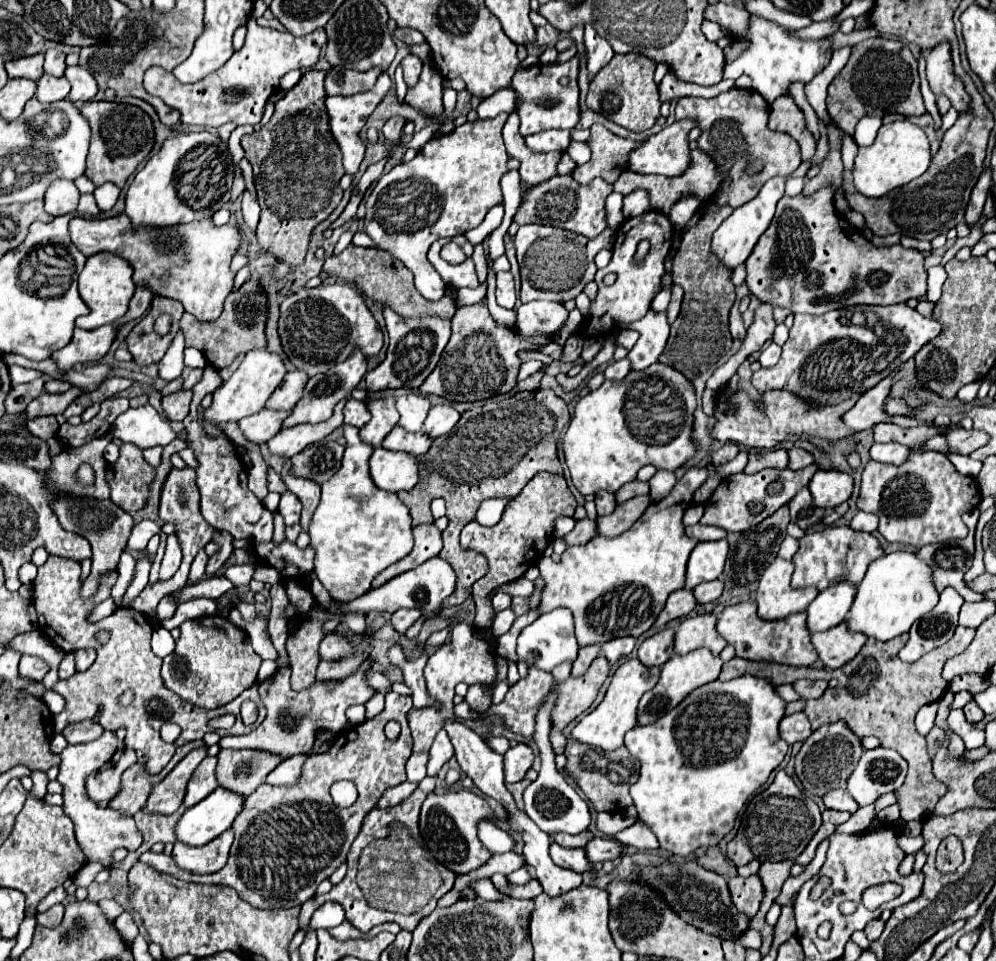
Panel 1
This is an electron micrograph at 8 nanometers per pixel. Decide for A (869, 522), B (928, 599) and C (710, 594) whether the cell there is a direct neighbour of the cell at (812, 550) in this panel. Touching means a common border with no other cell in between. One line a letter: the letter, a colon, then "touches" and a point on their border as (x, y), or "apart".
A: touches (859, 530)
B: touches (868, 566)
C: apart

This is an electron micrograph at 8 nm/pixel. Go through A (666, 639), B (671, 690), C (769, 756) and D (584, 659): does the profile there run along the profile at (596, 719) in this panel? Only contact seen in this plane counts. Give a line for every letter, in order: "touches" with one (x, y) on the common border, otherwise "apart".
A: touches (647, 665)
B: touches (644, 694)
C: touches (626, 733)
D: apart

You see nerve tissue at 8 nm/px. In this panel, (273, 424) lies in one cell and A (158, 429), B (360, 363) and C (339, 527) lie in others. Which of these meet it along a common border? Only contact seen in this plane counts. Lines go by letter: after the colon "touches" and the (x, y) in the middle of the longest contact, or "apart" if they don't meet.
A: apart
B: touches (284, 419)
C: apart

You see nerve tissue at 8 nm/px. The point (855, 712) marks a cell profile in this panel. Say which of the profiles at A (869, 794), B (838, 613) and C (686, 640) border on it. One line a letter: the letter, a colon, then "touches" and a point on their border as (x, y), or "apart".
A: touches (903, 758)
B: apart
C: apart

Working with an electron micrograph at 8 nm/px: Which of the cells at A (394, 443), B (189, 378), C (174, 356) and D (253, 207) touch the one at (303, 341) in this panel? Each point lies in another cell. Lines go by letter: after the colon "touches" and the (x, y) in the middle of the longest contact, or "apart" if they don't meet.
A: apart
B: apart
C: apart
D: apart

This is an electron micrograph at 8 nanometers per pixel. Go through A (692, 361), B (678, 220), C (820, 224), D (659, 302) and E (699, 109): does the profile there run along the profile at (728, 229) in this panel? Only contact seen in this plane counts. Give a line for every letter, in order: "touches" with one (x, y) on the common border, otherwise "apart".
A: touches (711, 244)
B: apart
C: touches (765, 229)
D: apart
E: touches (760, 190)

